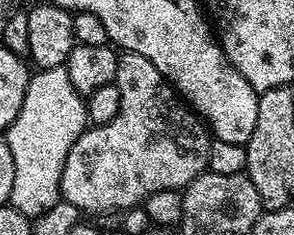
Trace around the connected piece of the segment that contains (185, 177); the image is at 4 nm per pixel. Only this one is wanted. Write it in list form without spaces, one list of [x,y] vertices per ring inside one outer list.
[[[125,51],[118,58],[116,70],[118,93],[122,93],[122,106],[114,121],[106,125],[89,126],[80,134],[78,141],[66,157],[66,165],[60,178],[60,193],[63,202],[74,205],[77,212],[105,211],[123,212],[130,207],[139,207],[150,193],[162,189],[180,191],[208,170],[208,145],[210,132],[199,115],[176,93],[176,88],[146,57],[133,51]]]

